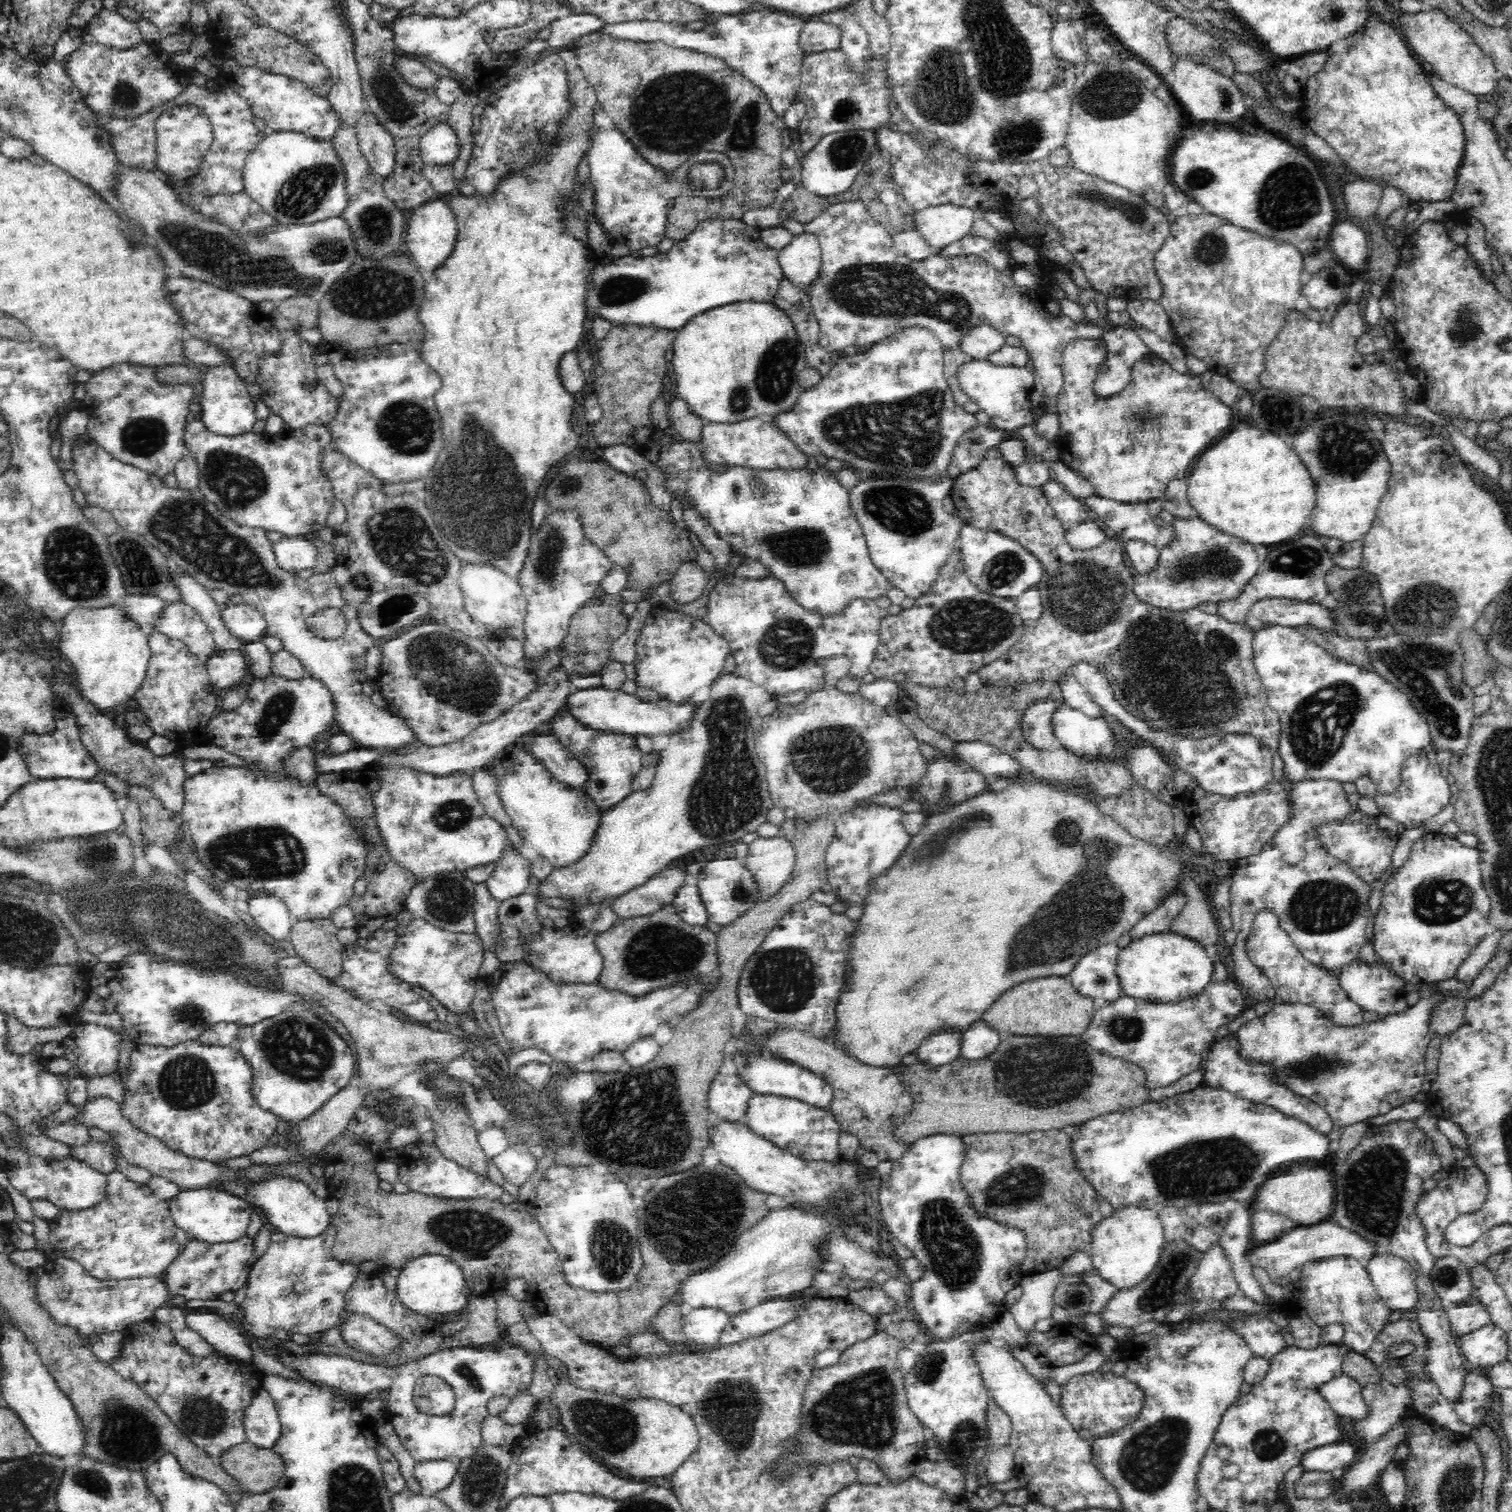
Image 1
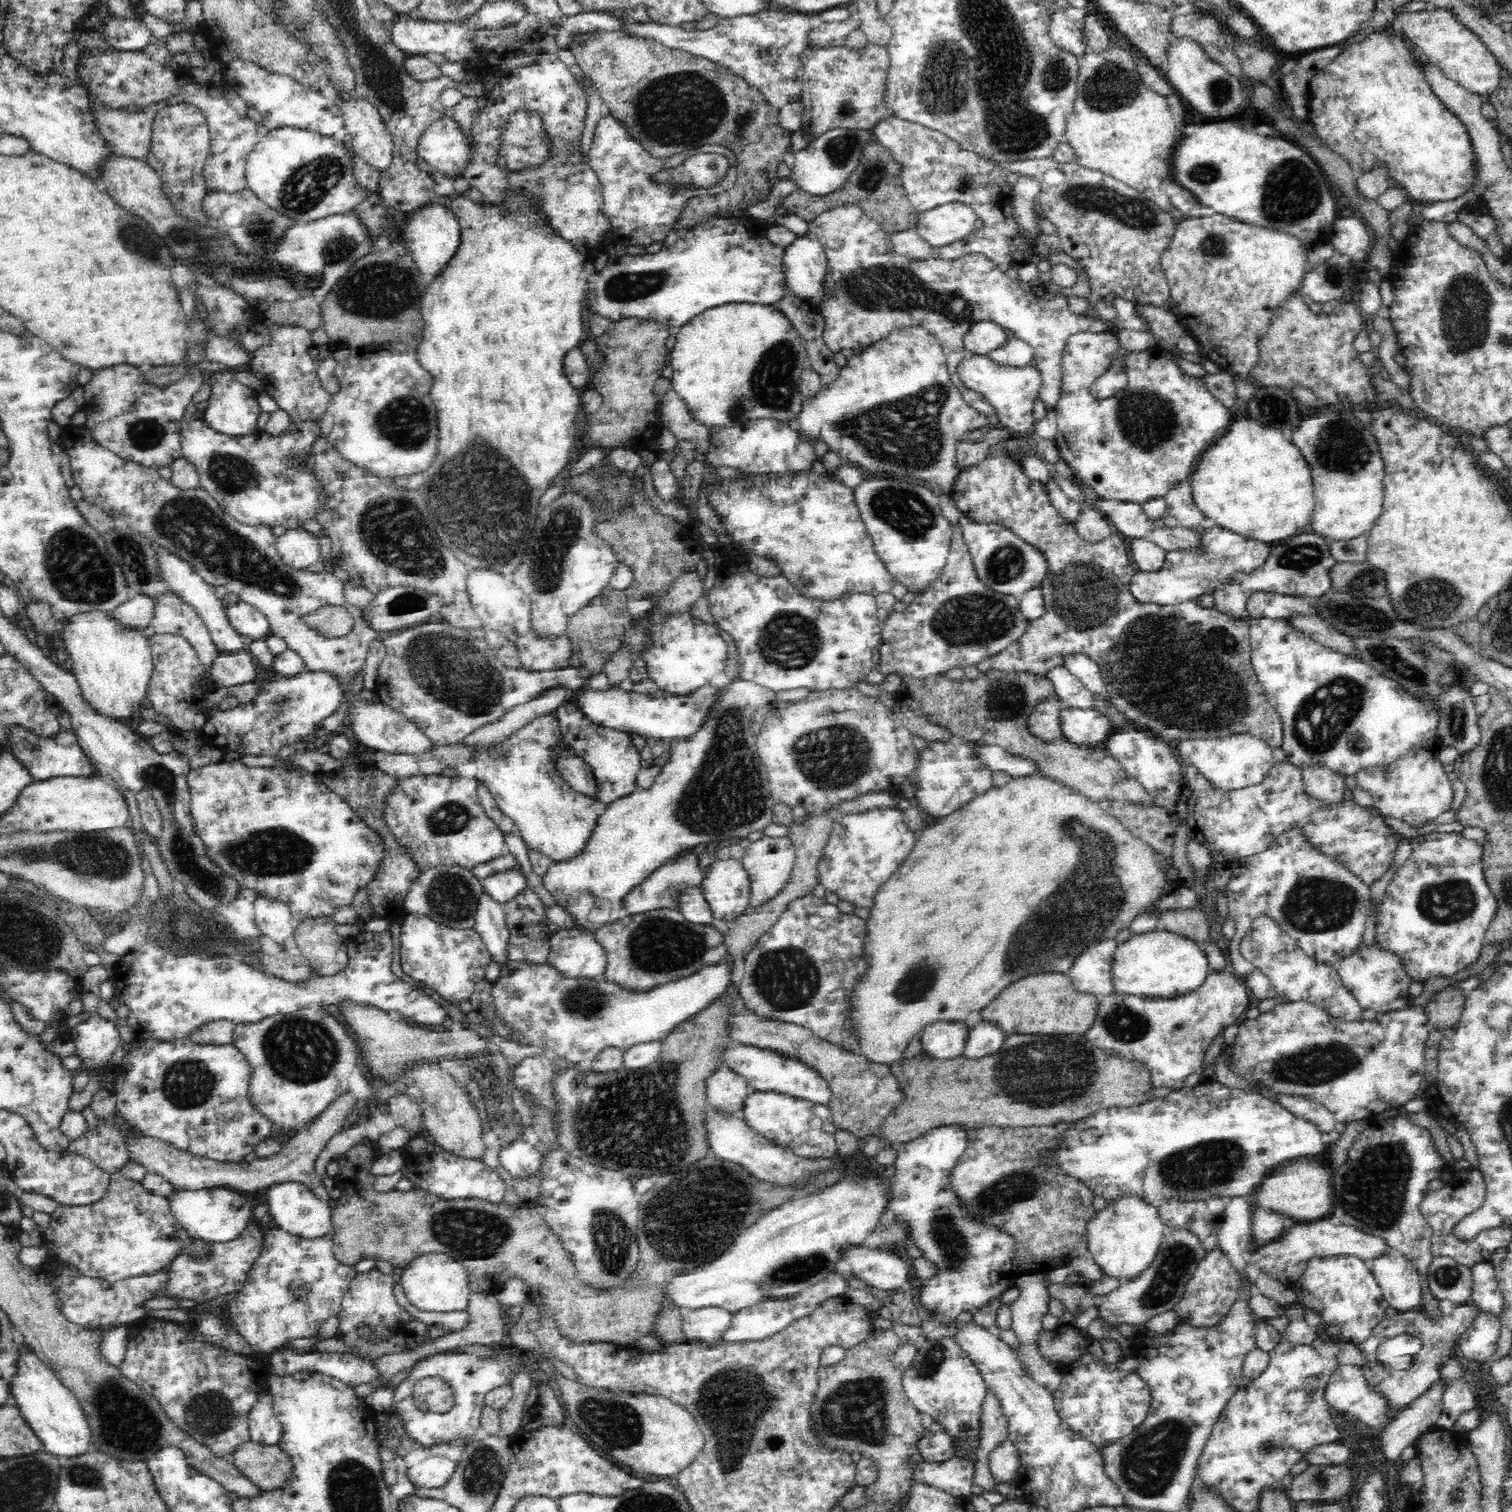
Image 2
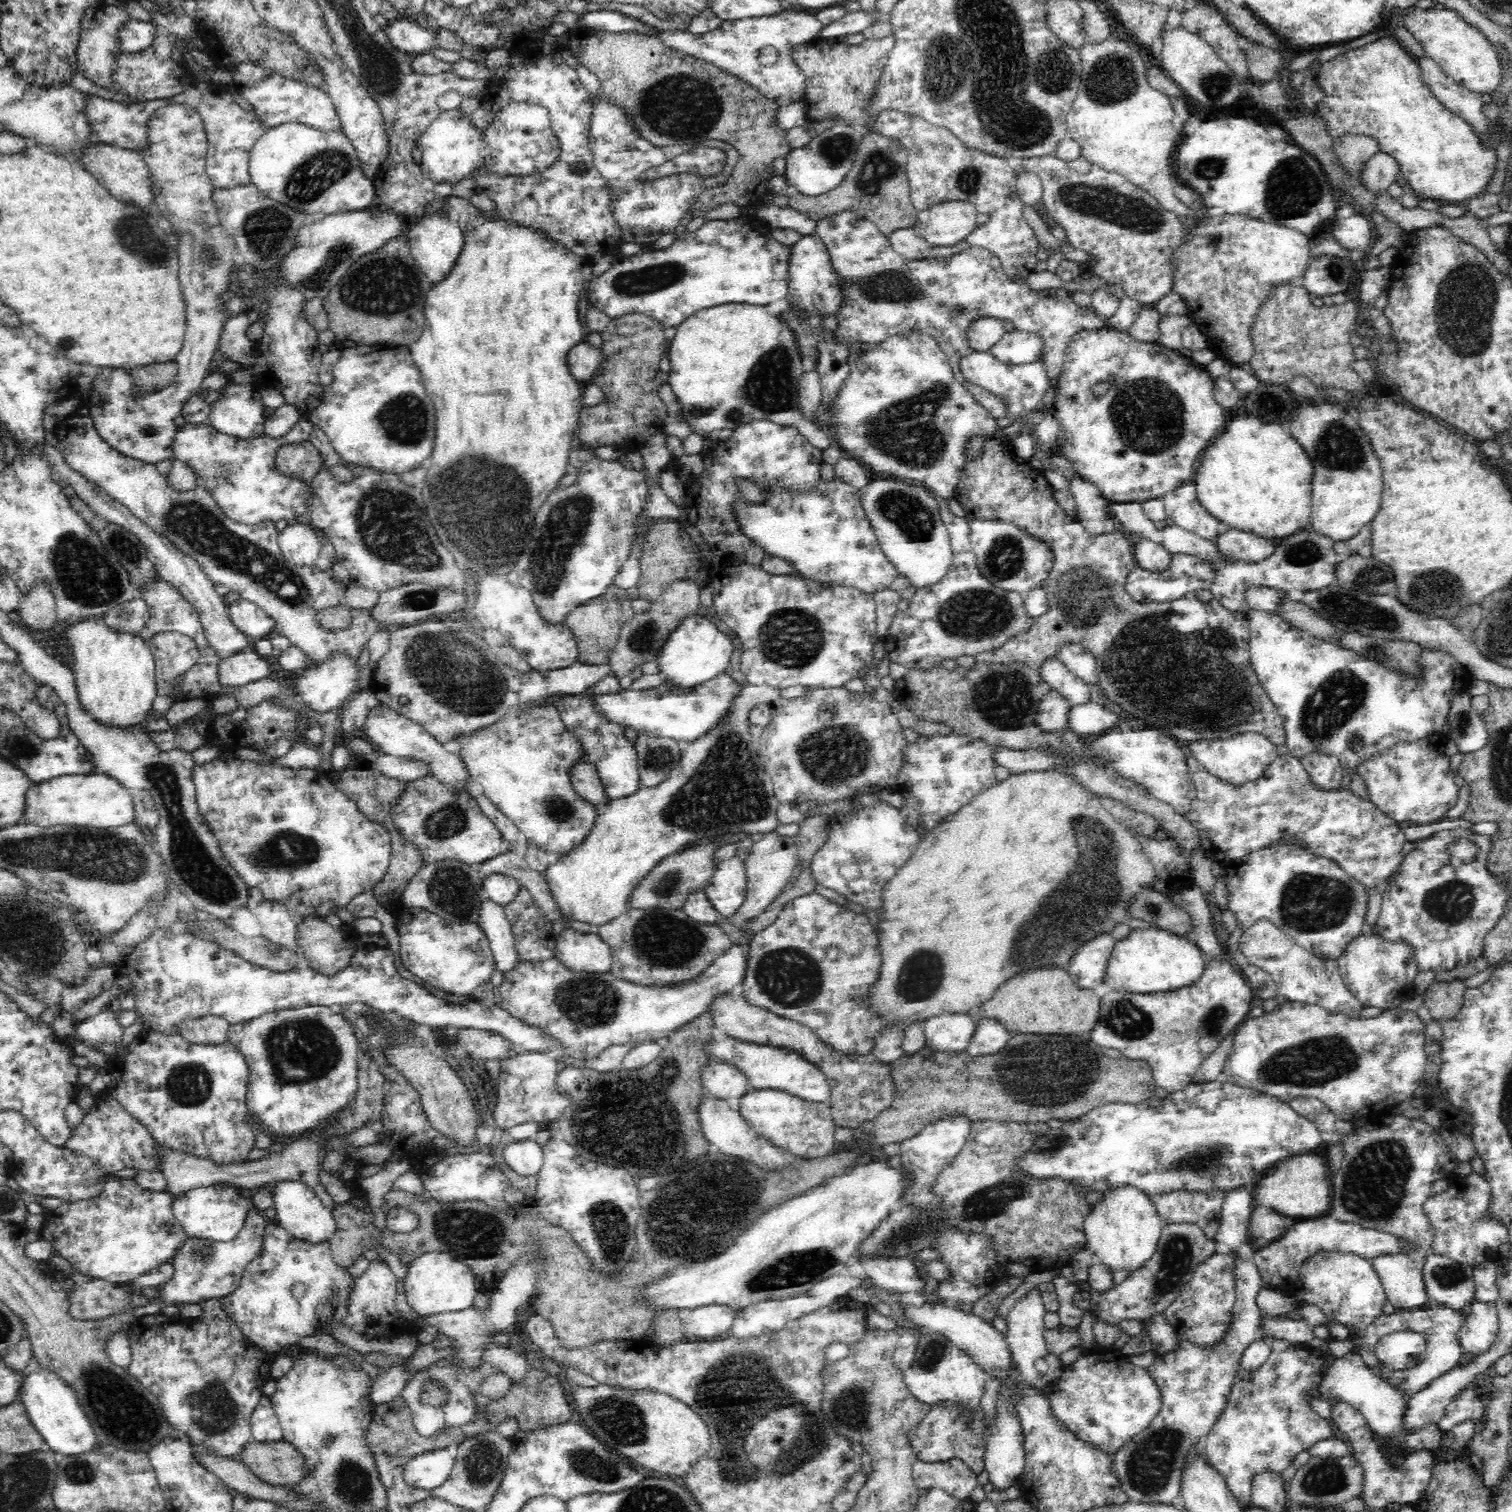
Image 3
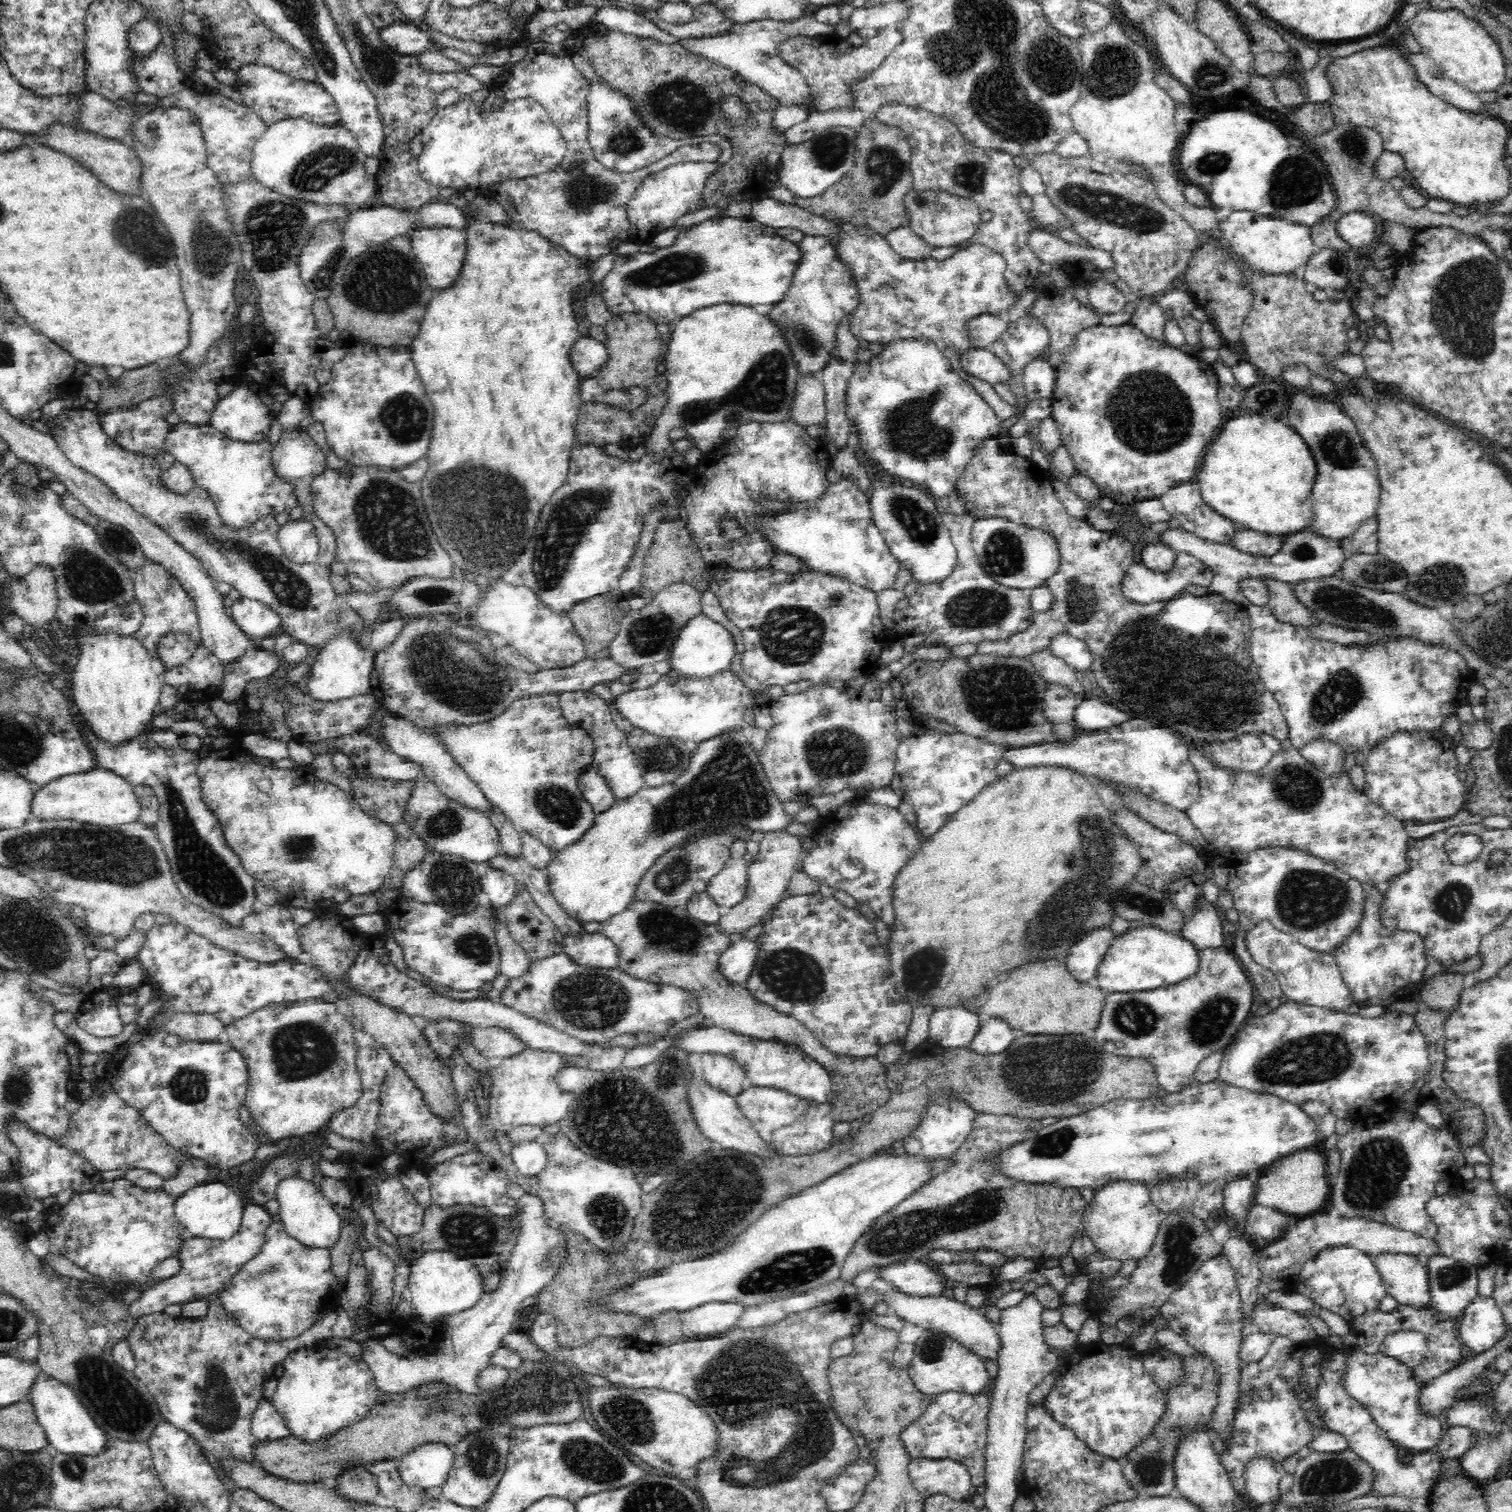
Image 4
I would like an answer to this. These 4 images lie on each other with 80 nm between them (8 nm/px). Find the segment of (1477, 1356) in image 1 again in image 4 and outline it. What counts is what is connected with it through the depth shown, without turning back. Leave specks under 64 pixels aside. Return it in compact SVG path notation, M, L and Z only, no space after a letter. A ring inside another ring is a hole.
M1478 1295L1456 1324L1458 1337L1470 1350L1488 1352L1508 1336L1507 1318L1493 1295Z

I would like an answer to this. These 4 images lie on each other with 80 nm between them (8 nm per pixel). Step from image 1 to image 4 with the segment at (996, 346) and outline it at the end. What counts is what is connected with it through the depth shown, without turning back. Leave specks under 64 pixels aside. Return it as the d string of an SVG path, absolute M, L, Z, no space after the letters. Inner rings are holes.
M979 314L968 324L970 343L972 347L987 348L996 342L1008 328L1008 320L1002 314Z

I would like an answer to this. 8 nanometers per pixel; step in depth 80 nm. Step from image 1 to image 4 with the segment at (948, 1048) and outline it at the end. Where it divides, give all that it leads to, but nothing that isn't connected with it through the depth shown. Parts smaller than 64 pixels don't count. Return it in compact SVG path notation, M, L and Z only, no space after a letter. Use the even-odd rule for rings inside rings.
M938 1008L929 1018L928 1041L943 1048L968 1048L980 1031L981 1025L980 1015L967 1008Z

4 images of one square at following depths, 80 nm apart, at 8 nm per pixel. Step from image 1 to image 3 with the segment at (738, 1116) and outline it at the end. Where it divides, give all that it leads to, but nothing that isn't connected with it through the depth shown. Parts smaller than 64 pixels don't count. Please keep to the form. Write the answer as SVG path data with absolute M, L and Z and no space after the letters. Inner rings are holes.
M709 1056L700 1074L703 1088L708 1090L710 1097L717 1096L737 1104L749 1091L746 1075L742 1070L717 1057Z

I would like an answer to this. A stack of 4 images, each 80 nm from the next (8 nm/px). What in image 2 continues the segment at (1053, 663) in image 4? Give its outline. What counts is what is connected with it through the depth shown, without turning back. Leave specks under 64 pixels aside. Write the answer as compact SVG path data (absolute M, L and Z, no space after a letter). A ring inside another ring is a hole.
M1064 664L1048 669L1045 678L1052 683L1055 694L1060 697L1062 708L1088 708L1095 704L1093 693L1080 683Z

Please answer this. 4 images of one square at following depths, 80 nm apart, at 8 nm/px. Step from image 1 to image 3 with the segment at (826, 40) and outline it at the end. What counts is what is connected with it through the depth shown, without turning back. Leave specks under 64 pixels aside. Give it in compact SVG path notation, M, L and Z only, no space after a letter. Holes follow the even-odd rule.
M860 9L857 12L846 10L843 17L828 26L824 26L824 30L820 30L818 39L826 38L830 41L844 40L844 36L854 34L856 32L864 32L869 26L876 23L889 23L890 13L884 14L880 10Z

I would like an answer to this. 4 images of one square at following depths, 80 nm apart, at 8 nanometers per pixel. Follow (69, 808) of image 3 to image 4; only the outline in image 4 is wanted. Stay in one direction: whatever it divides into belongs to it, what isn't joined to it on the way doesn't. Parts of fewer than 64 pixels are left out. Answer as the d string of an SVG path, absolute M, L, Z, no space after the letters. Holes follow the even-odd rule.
M94 766L90 770L70 774L42 786L32 798L32 819L51 821L72 819L98 826L116 826L138 821L140 799L134 785L124 776L106 767Z

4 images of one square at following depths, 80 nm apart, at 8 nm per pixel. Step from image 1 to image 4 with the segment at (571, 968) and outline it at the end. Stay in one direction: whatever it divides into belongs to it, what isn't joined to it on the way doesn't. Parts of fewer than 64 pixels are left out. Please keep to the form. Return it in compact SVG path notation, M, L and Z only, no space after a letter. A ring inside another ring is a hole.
M601 931L585 932L578 938L564 935L560 946L576 963L586 966L613 969L622 960L616 943Z

